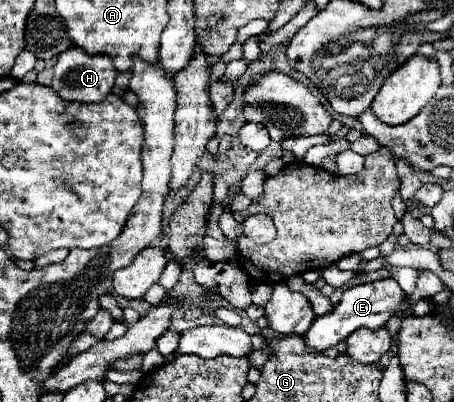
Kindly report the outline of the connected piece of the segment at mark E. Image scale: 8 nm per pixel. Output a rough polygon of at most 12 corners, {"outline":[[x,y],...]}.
{"outline":[[392,278],[346,288],[304,340],[334,348],[358,328],[388,324],[404,290]]}

